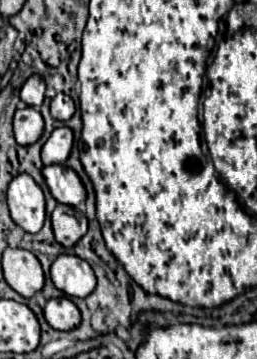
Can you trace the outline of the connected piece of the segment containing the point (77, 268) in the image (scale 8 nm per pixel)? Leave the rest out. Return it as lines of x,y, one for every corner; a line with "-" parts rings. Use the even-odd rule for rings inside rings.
61,254
55,258
51,264
51,280
57,290
71,298
85,298
95,290
95,274
91,266
75,254

